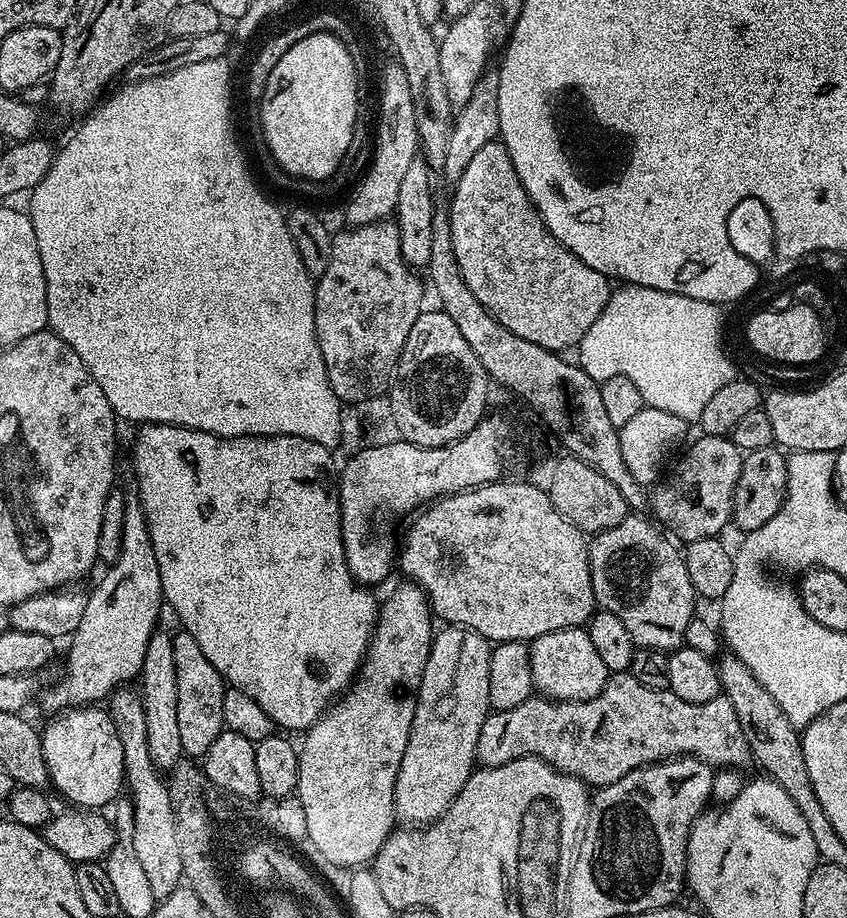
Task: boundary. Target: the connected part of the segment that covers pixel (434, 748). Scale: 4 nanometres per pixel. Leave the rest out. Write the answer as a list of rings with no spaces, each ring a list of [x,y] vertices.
[[[444,626],[441,629],[435,633],[426,670],[422,674],[414,722],[410,726],[406,754],[402,754],[402,766],[394,790],[396,816],[404,819],[408,826],[433,824],[448,812],[454,798],[458,798],[462,786],[466,786],[477,767],[478,734],[482,734],[482,722],[486,722],[490,711],[490,654],[493,645],[482,634],[463,626]]]

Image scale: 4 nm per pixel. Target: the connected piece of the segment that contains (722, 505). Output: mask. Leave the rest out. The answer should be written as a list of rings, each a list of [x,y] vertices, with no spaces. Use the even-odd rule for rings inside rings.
[[[700,434],[697,437],[692,445],[689,443],[683,449],[684,457],[676,465],[671,465],[672,473],[670,468],[650,492],[651,515],[680,542],[719,537],[720,531],[729,527],[734,490],[738,486],[738,474],[744,461],[740,448],[734,446],[728,436]]]

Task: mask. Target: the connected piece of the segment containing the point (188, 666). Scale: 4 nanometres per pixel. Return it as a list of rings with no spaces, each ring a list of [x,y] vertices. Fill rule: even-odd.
[[[177,631],[173,635],[174,662],[178,666],[178,731],[182,737],[182,750],[188,758],[203,758],[214,746],[214,738],[225,731],[222,698],[226,681],[210,666],[210,658],[202,654],[198,642],[189,632]]]

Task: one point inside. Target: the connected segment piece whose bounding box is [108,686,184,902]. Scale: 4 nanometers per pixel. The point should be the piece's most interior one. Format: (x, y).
(155, 842)

